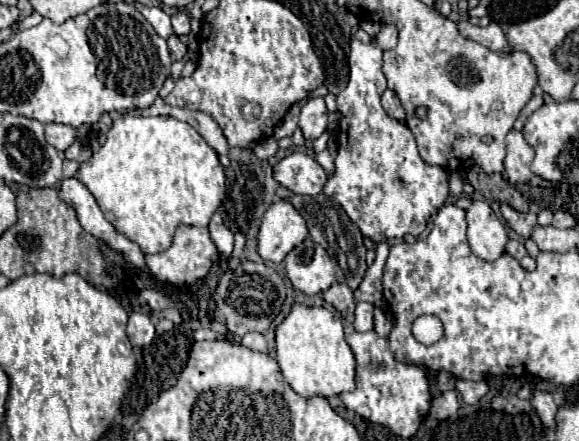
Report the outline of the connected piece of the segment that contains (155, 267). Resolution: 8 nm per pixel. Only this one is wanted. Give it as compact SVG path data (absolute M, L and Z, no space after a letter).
M180 225L176 227L176 235L172 245L156 255L146 255L146 265L150 273L170 285L192 285L200 279L204 279L212 267L214 261L218 261L218 249L214 241L210 239L210 233L206 227L192 227L192 225Z

